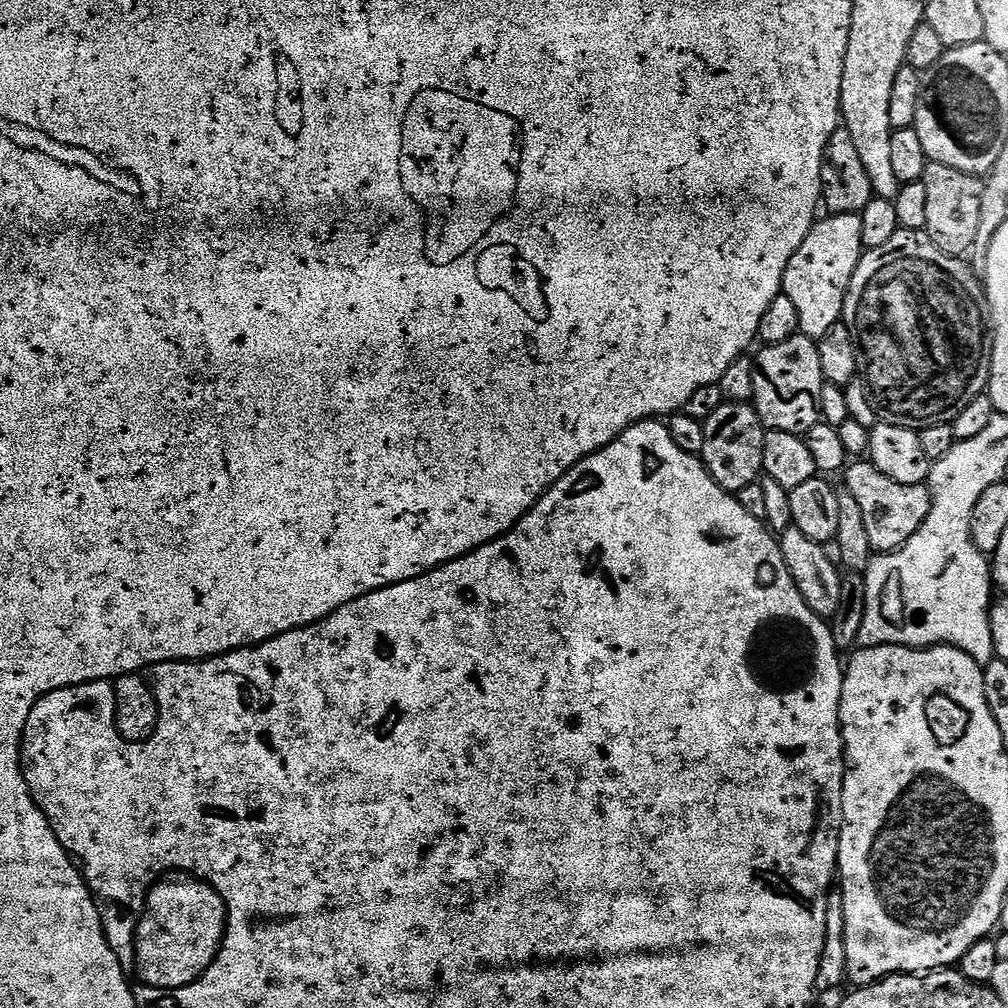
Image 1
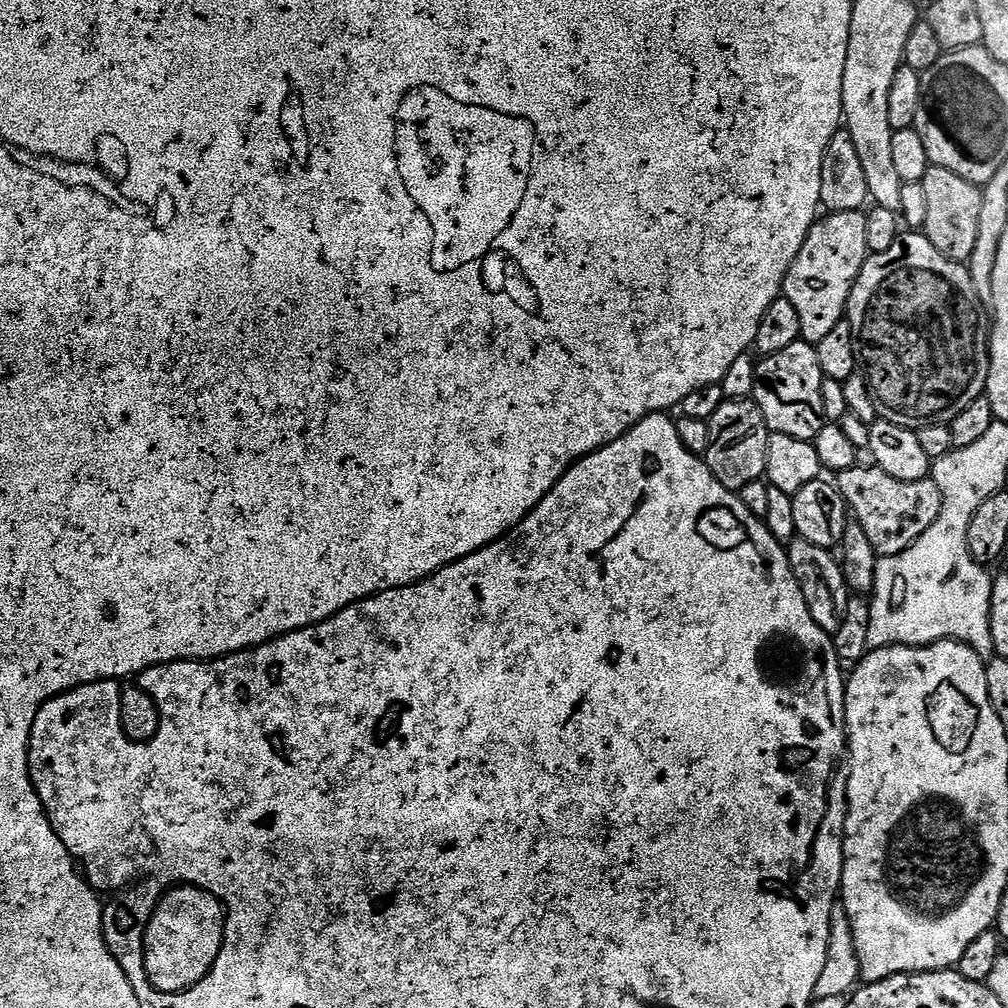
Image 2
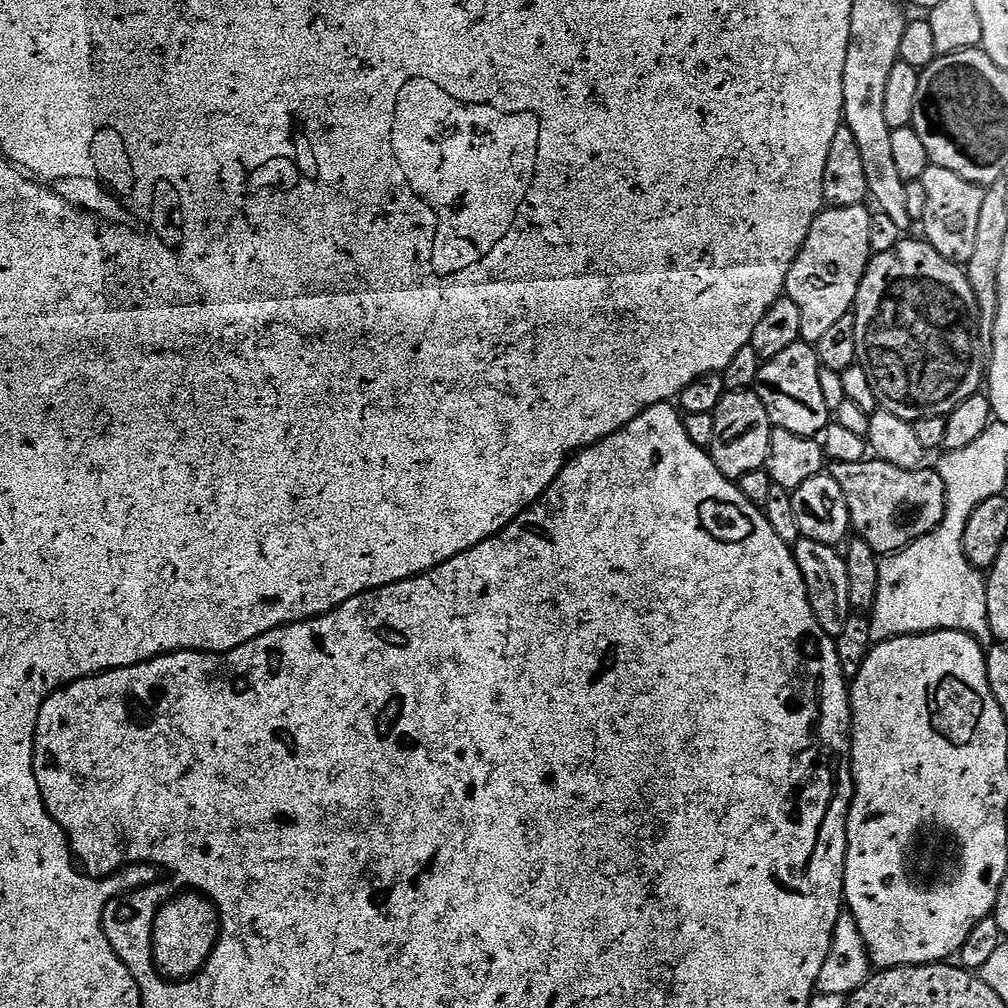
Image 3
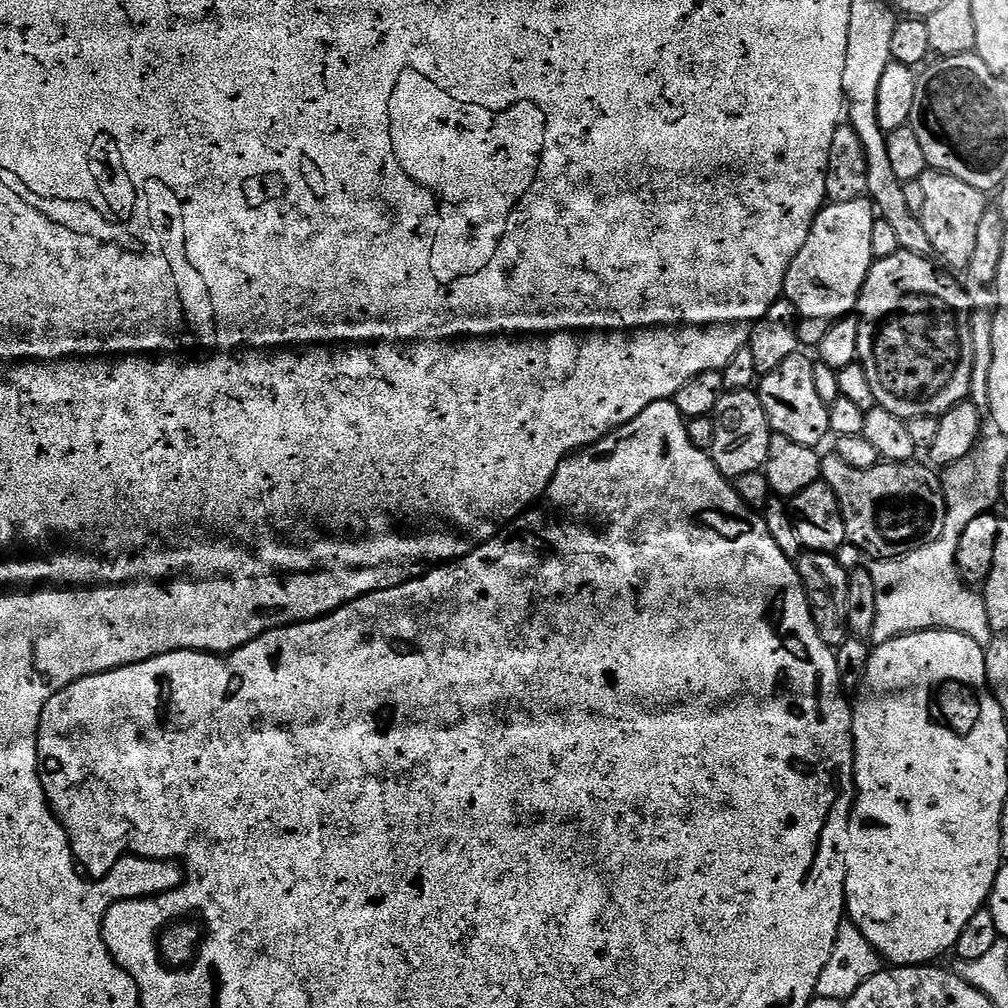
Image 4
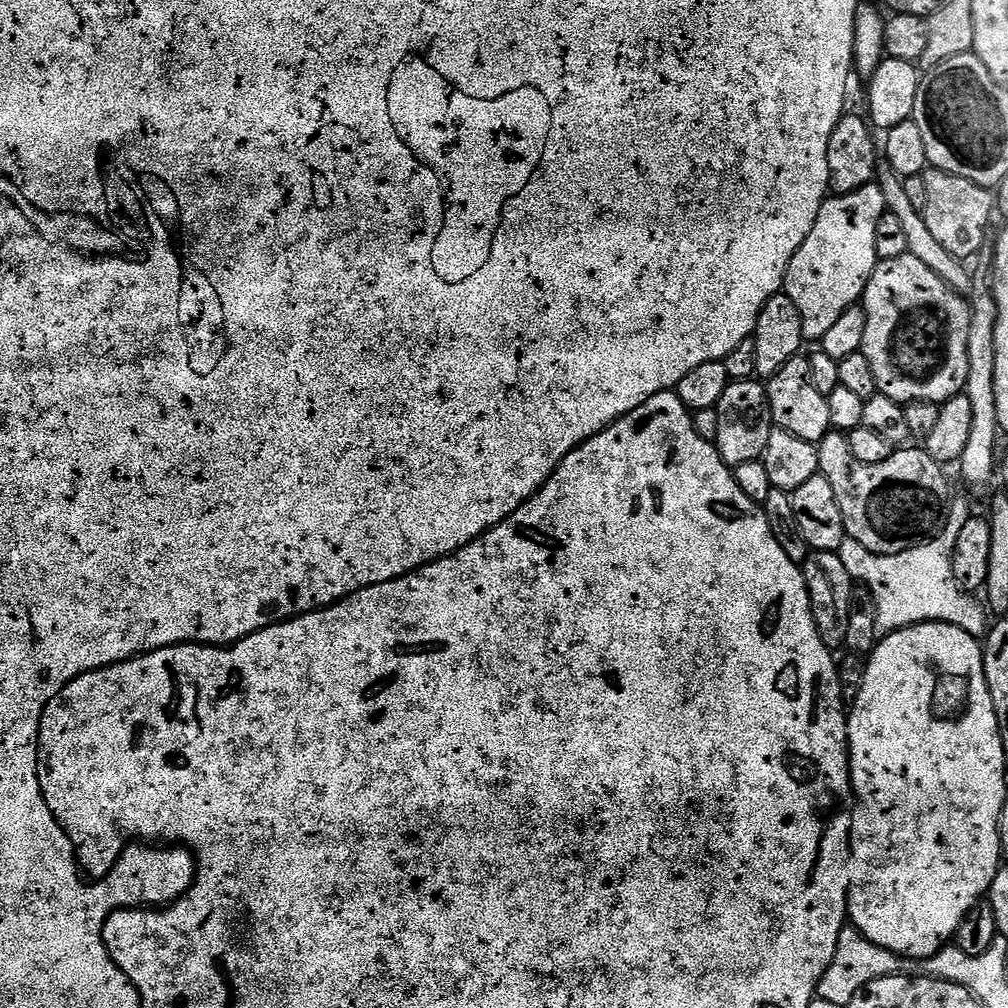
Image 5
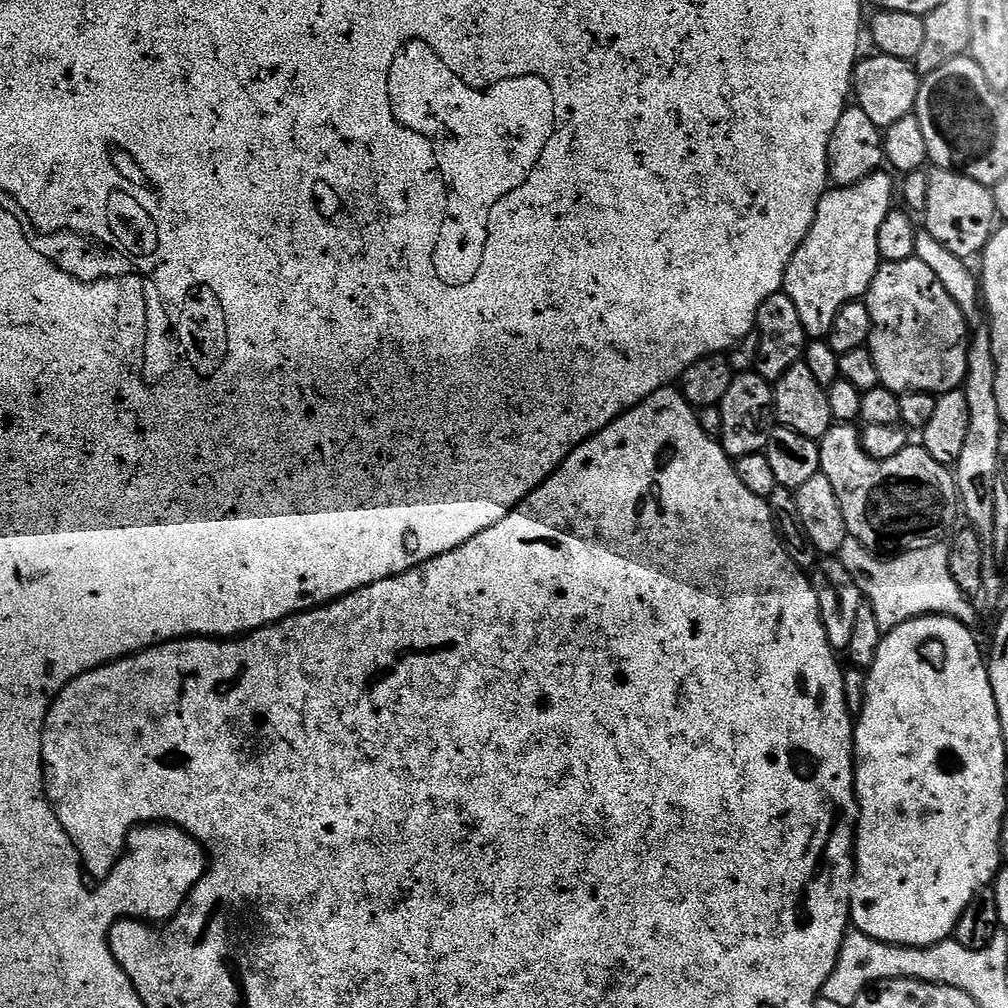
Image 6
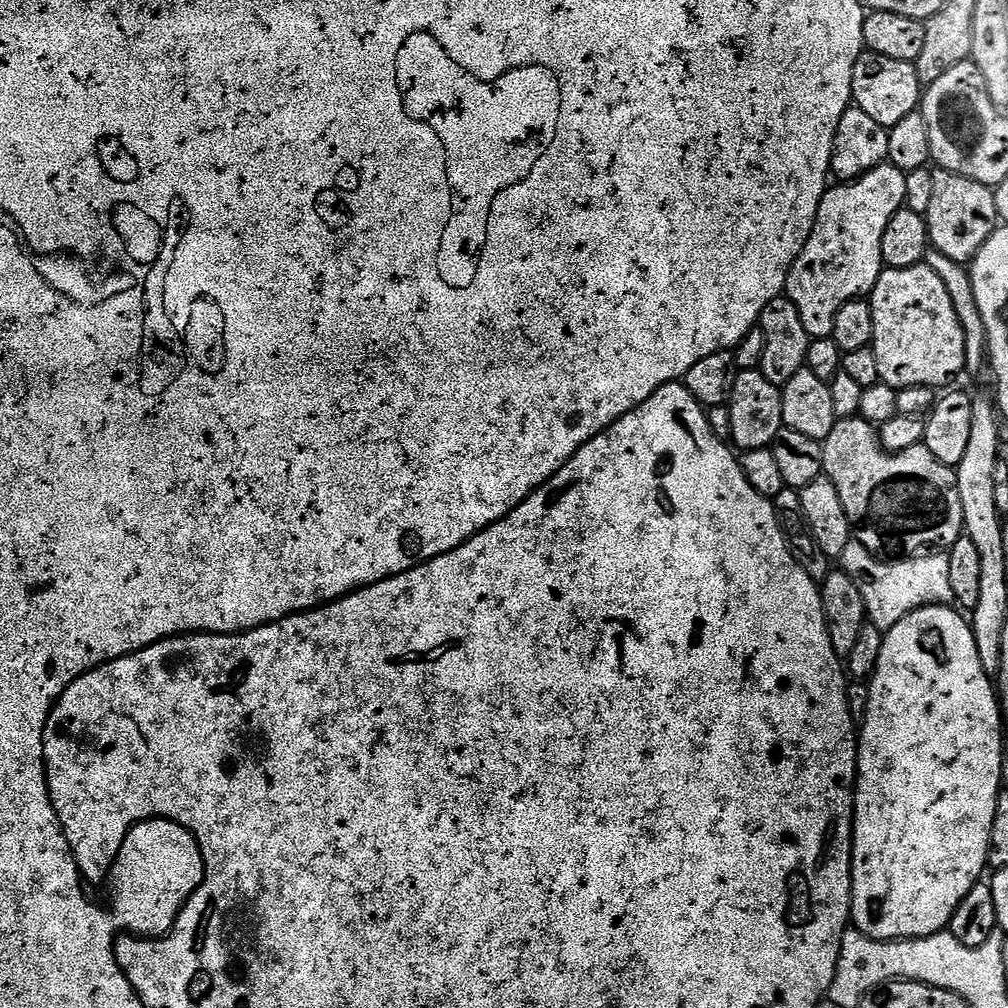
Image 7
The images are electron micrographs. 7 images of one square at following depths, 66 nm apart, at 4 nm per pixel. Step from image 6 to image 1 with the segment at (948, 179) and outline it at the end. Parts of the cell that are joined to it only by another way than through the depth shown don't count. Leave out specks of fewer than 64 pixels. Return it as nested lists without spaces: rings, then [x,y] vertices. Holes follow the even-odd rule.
[[[929,163],[922,182],[926,186],[926,226],[923,231],[928,233],[928,239],[948,256],[960,258],[971,253],[982,211],[983,183],[975,176],[933,163]]]

